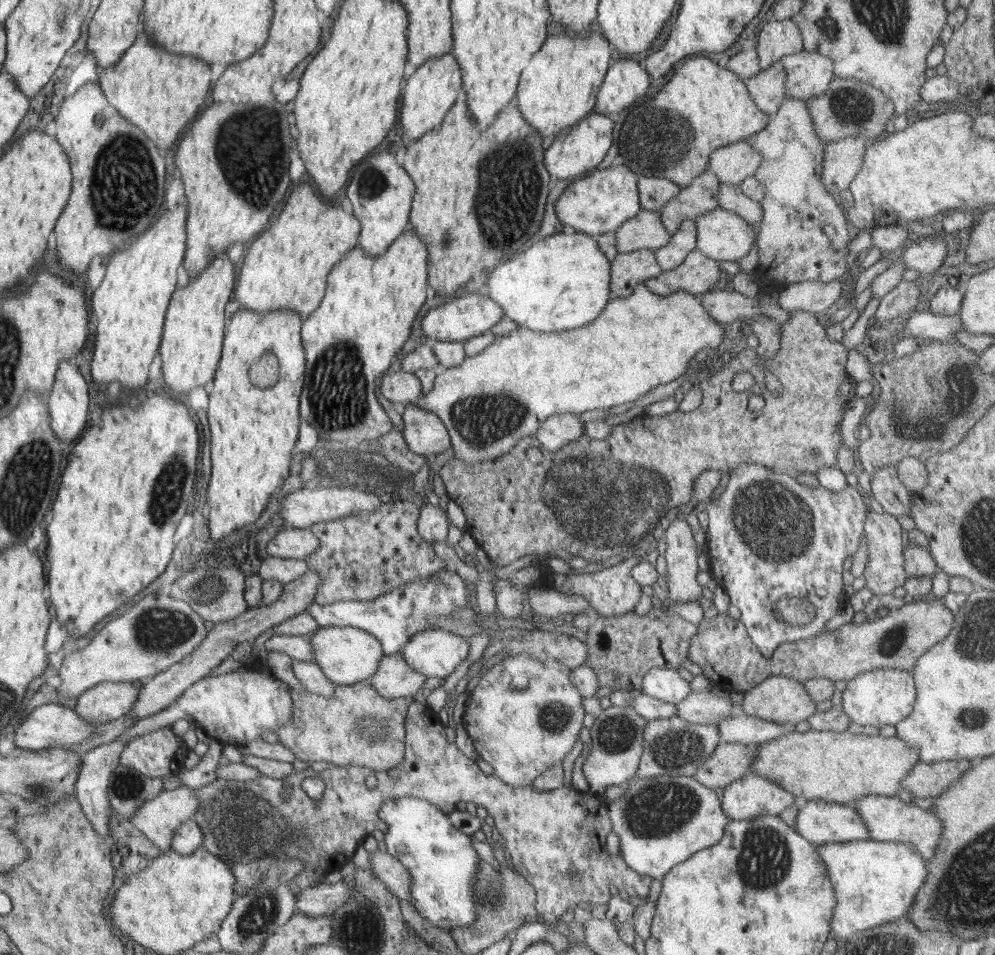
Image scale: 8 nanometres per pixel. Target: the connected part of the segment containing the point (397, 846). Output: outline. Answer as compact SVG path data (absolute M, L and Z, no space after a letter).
M391 798L381 805L378 814L389 826L384 838L387 854L399 860L410 871L413 882L409 888L413 898L412 906L434 926L448 932L451 928L472 924L475 919L473 884L477 879L477 866L481 860L478 860L470 838L454 828L452 822L446 818L447 814L442 814L441 809L426 799Z

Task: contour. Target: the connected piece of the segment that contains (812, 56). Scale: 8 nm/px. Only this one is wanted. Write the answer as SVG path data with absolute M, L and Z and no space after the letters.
M802 50L784 55L781 63L787 72L787 98L807 101L826 92L835 76L833 60L817 52Z

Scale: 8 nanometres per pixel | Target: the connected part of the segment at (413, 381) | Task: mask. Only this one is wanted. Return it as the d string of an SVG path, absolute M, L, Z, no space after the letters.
M403 371L384 374L380 392L382 392L382 398L393 403L403 402L406 405L417 402L423 394L420 380L413 373Z

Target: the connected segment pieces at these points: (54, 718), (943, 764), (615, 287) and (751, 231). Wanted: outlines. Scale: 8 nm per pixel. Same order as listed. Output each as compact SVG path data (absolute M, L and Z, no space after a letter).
M59 703L38 706L24 720L14 734L13 744L18 748L30 751L40 751L50 747L71 747L81 745L84 740L94 735L95 728L100 724L92 724L88 720L82 720L76 710L64 708Z
M964 758L956 761L919 762L900 783L902 790L912 792L916 798L937 798L949 790L960 777L970 770L975 761Z
M643 249L634 253L620 253L610 262L610 297L627 298L634 293L634 286L644 283L648 278L662 276L662 268L658 265L652 249Z
M718 206L706 214L701 214L694 222L695 249L718 262L736 263L756 246L756 227L746 223L734 210Z

